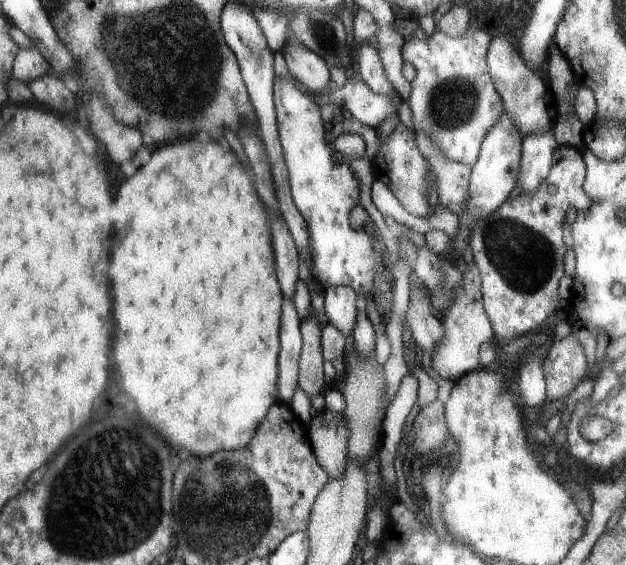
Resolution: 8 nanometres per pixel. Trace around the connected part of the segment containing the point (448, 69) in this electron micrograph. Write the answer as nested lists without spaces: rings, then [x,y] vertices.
[[[471,25],[463,37],[449,37],[435,31],[427,39],[405,41],[403,61],[409,61],[415,67],[415,77],[409,83],[411,91],[405,103],[411,113],[415,135],[423,133],[423,137],[427,137],[435,149],[433,157],[473,167],[485,135],[505,113],[503,101],[487,69],[485,57],[489,43],[491,35]]]

